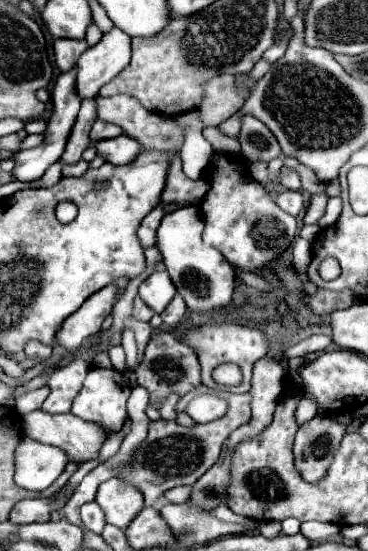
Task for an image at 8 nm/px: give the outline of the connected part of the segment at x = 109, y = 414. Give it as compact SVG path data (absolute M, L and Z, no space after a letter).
M92 367L88 371L88 377L84 379L82 391L76 395L72 403L72 413L82 417L84 421L98 423L106 435L114 435L124 427L126 421L126 401L130 397L130 387L122 383L122 373L116 369L102 369L102 367Z

